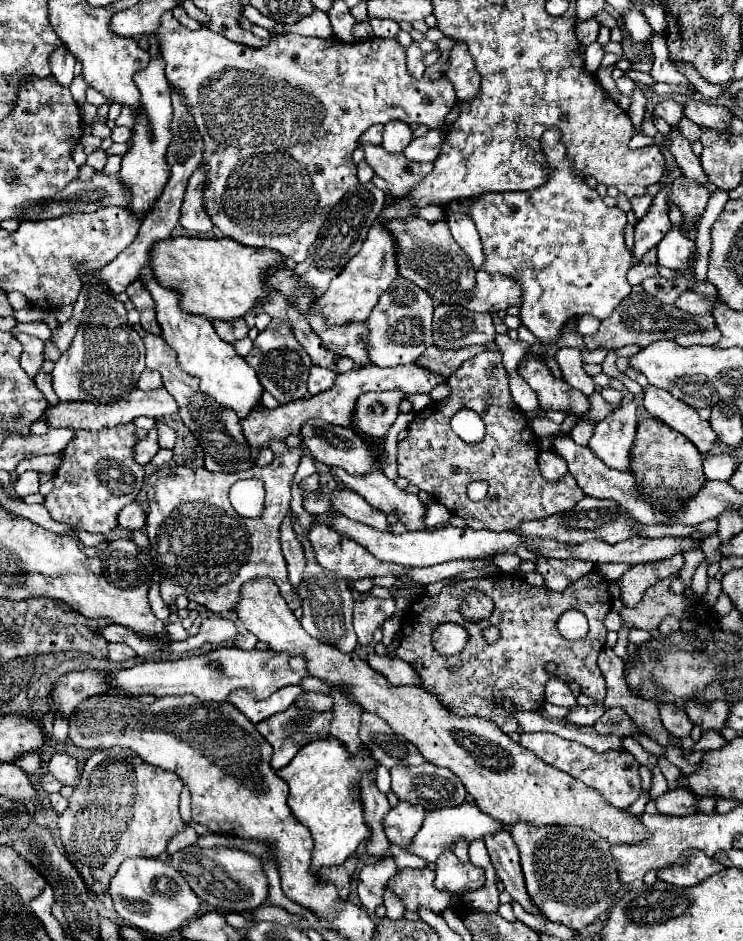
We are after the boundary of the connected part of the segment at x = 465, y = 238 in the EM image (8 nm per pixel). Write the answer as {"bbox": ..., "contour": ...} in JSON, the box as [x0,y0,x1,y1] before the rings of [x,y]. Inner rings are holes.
{"bbox":[447,212,483,270],"contour":[[[449,212],[447,224],[449,224],[451,234],[457,240],[457,244],[469,254],[475,270],[481,270],[483,252],[481,252],[481,240],[479,240],[479,234],[477,234],[473,220],[467,218],[467,214],[461,214],[461,212]]]}

